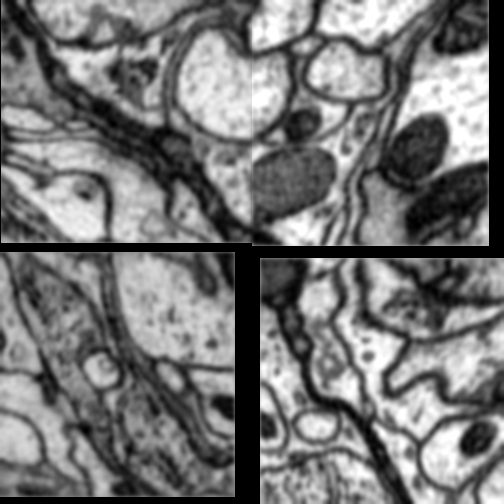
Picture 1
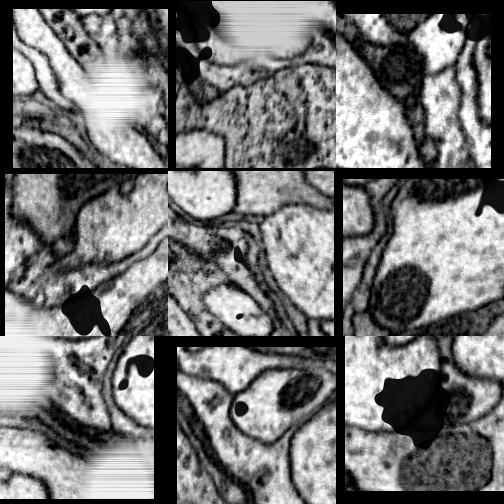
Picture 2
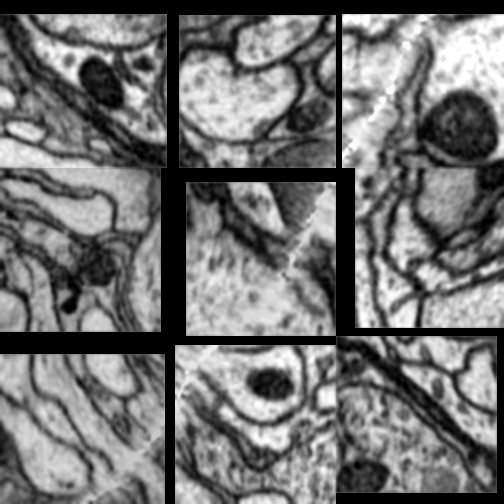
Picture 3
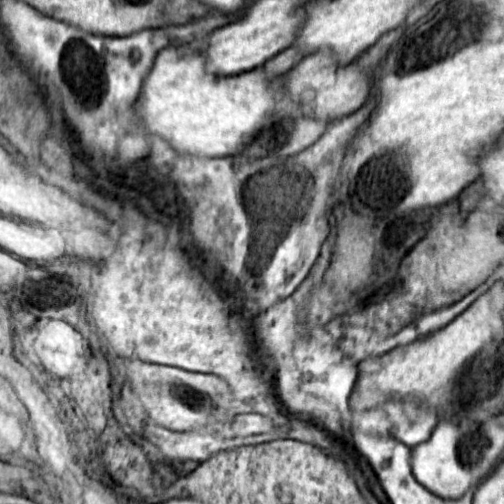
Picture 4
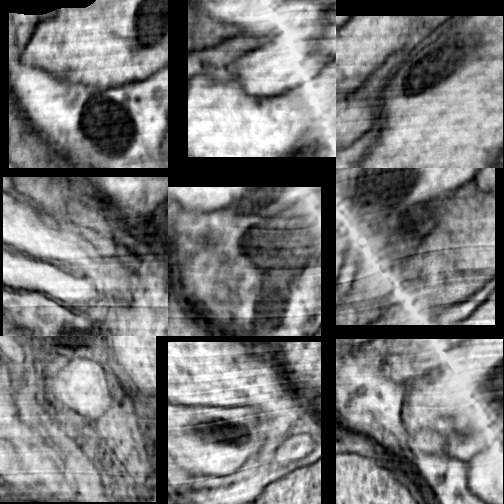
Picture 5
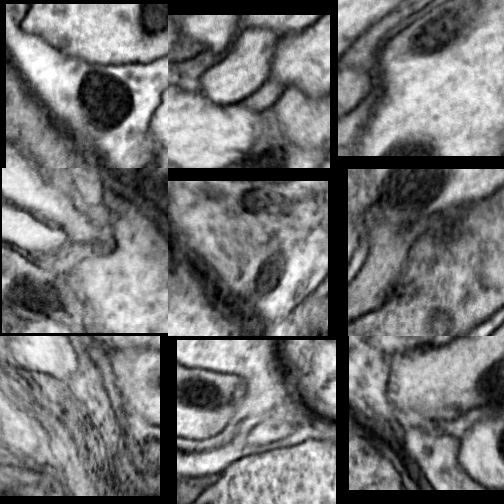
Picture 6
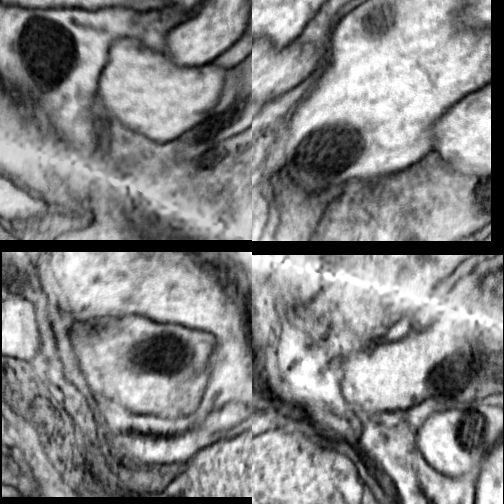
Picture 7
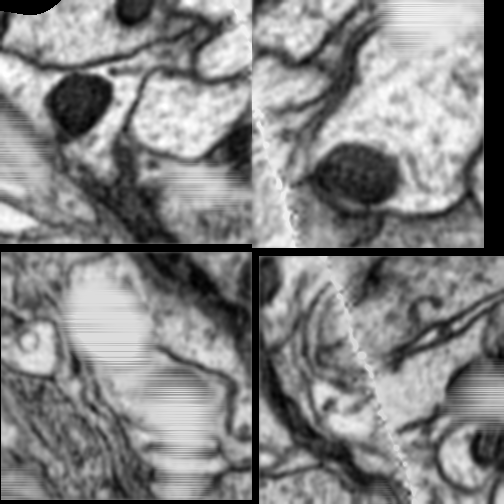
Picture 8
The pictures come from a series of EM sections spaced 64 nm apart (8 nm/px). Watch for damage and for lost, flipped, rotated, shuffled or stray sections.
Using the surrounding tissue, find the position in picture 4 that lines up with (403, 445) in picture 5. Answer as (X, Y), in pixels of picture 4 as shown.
(346, 431)

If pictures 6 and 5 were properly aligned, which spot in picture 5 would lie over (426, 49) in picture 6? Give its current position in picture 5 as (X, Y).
(413, 89)

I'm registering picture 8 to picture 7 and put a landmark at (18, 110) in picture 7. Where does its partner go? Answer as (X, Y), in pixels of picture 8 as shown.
(44, 148)

